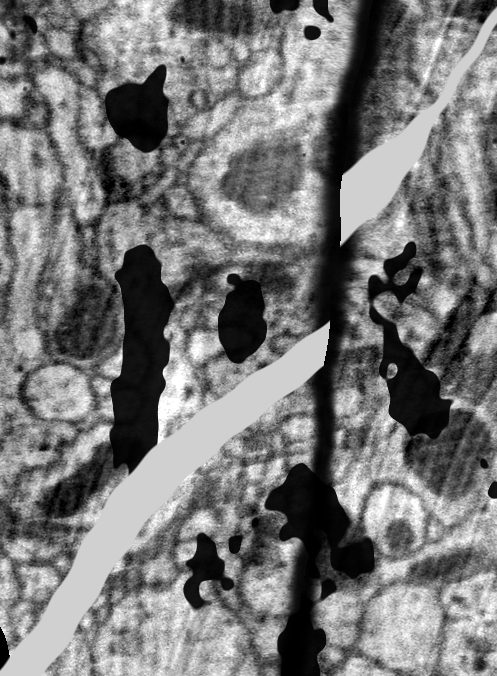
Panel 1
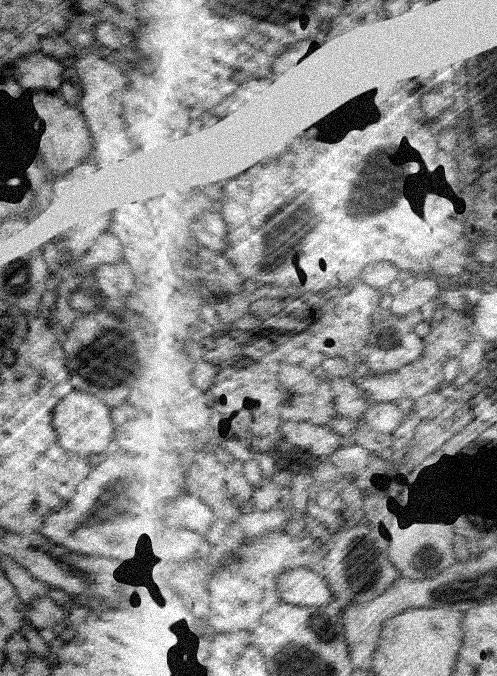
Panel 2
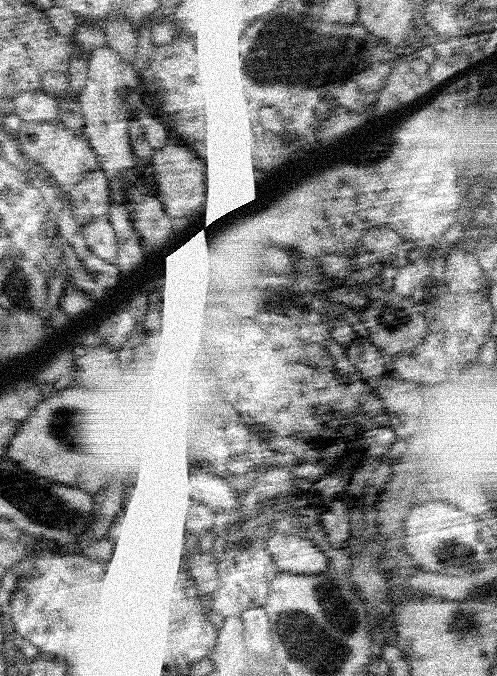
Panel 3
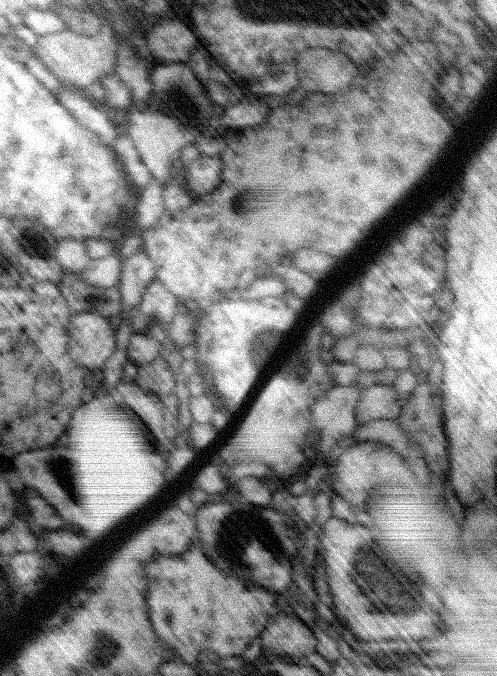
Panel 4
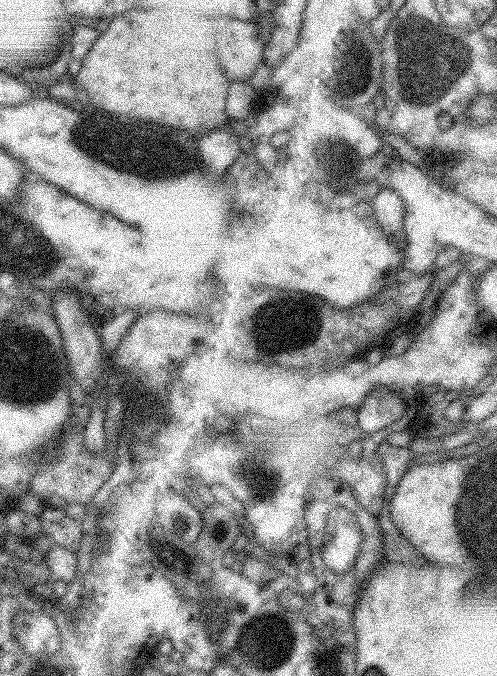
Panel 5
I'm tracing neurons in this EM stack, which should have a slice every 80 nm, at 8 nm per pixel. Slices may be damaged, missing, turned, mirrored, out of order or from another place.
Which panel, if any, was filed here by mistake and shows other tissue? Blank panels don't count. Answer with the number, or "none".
5

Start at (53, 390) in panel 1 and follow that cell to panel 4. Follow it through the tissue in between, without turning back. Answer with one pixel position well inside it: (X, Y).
(91, 338)

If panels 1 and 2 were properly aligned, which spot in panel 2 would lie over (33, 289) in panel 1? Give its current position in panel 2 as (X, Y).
(56, 295)

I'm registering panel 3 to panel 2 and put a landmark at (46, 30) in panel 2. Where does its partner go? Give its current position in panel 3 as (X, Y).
(46, 66)

